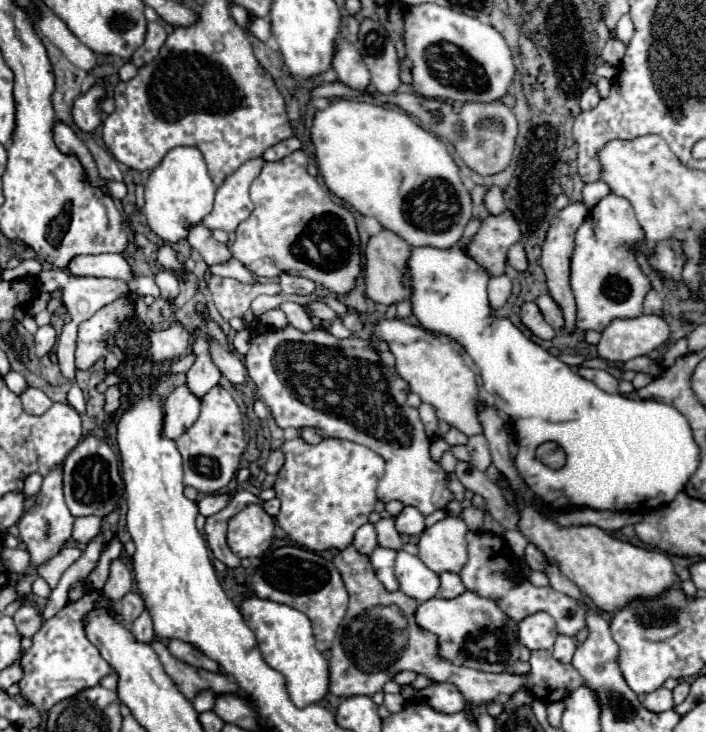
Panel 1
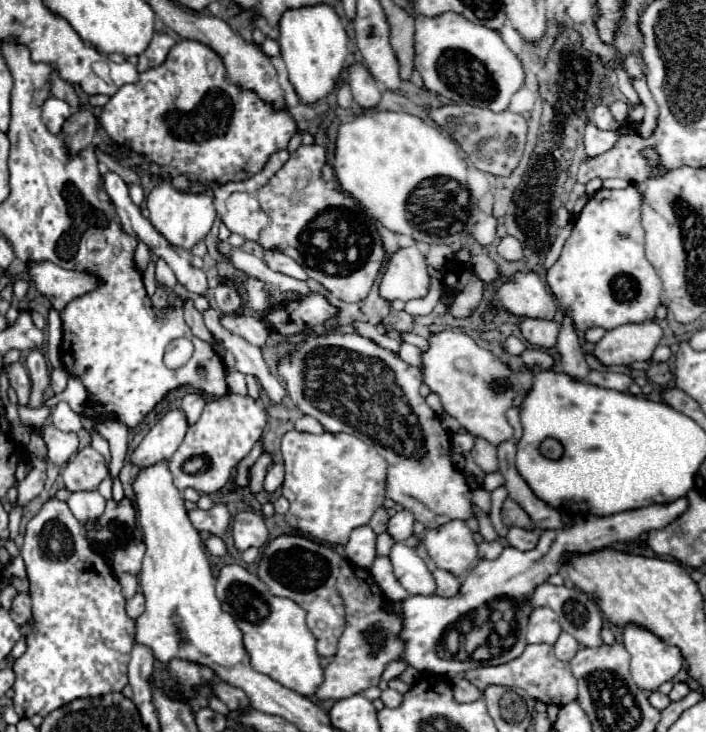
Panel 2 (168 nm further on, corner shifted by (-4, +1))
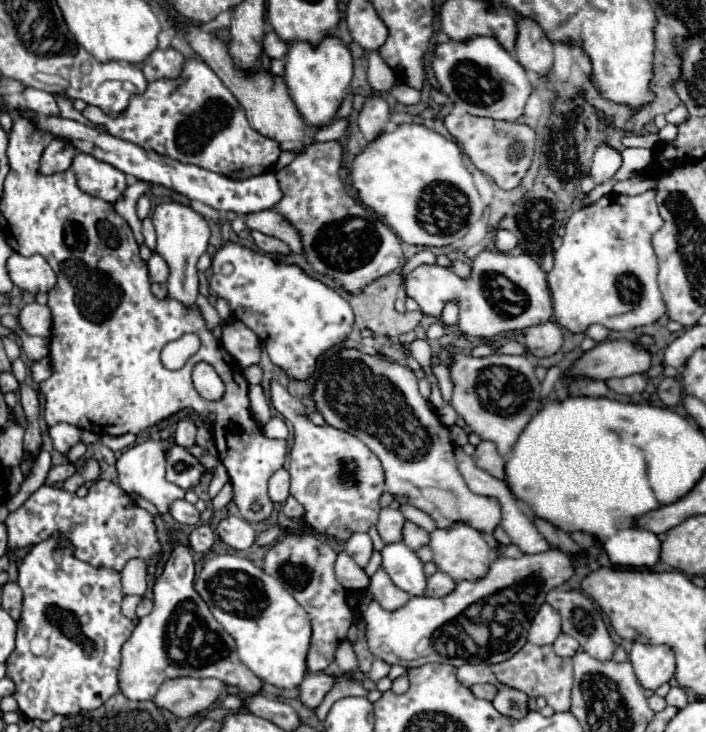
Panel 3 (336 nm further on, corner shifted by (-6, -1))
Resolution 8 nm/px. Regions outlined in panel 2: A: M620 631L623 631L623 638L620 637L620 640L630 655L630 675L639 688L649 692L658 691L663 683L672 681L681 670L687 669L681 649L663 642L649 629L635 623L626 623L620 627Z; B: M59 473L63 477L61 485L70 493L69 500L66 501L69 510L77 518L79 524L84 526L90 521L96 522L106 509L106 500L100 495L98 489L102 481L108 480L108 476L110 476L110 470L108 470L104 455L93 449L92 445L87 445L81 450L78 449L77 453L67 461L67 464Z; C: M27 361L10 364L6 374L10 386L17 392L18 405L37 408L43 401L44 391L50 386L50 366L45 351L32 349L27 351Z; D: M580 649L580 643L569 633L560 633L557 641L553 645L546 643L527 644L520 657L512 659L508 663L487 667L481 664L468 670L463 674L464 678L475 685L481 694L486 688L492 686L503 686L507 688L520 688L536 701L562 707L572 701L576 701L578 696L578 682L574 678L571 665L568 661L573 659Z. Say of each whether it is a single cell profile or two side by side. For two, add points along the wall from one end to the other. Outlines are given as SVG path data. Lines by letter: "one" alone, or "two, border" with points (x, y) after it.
A: one
B: two, border (97, 491), (78, 490), (70, 494)
C: two, border (24, 362), (31, 384), (28, 406)
D: two, border (552, 645), (553, 653), (561, 660), (567, 662)

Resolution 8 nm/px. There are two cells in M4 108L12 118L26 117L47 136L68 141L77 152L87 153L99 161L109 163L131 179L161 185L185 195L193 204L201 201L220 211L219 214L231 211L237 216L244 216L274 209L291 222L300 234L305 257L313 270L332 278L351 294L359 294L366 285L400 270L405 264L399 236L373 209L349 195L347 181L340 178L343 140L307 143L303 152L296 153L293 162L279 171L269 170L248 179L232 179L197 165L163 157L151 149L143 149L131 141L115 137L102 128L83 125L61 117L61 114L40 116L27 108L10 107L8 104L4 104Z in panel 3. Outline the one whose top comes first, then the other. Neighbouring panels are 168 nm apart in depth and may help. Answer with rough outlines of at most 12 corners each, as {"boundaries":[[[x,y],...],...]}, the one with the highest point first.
{"boundaries":[[[4,108],[47,136],[237,216],[274,209],[274,170],[232,179],[59,115]],[[343,140],[276,171],[274,211],[344,291],[405,264],[399,236],[349,195]]]}

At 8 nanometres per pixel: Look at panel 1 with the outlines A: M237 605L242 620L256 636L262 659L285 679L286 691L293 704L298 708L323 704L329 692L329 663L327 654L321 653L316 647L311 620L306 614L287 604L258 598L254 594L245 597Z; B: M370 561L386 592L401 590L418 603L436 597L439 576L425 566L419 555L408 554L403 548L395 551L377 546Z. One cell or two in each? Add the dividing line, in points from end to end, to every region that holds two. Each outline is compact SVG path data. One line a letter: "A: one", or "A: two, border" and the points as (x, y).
A: one
B: two, border (396, 551), (393, 572), (398, 583), (398, 589)

